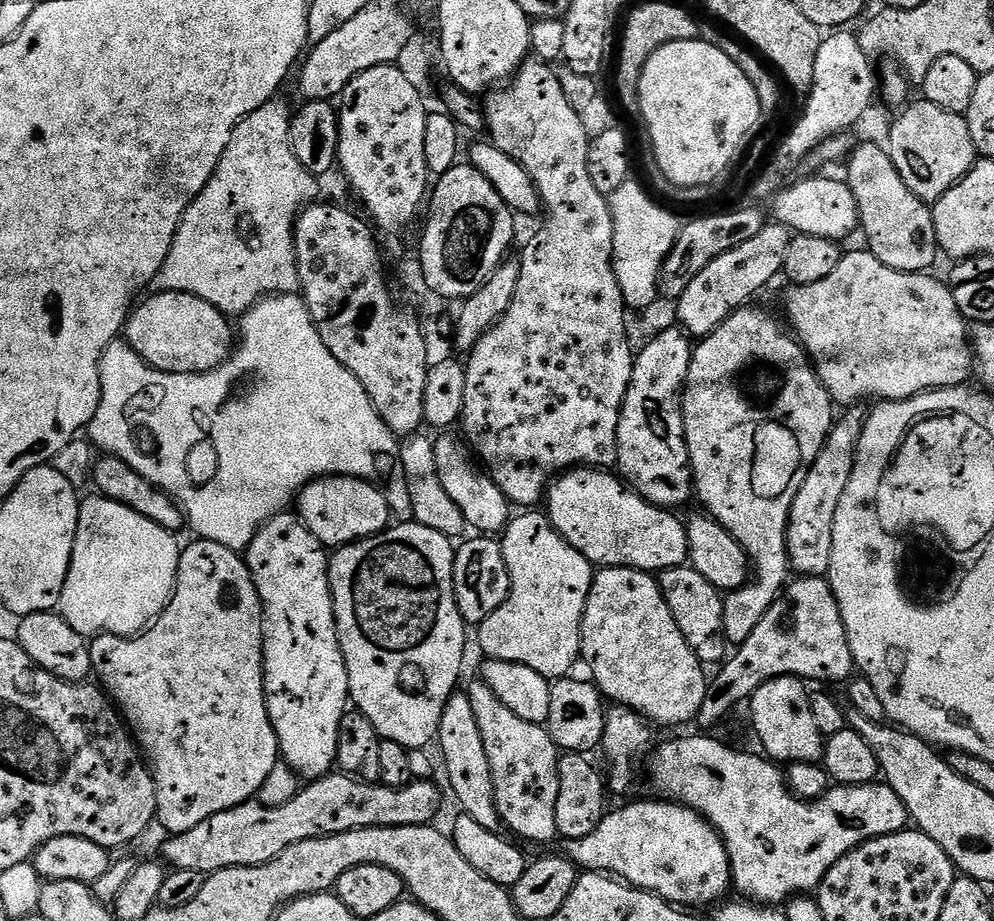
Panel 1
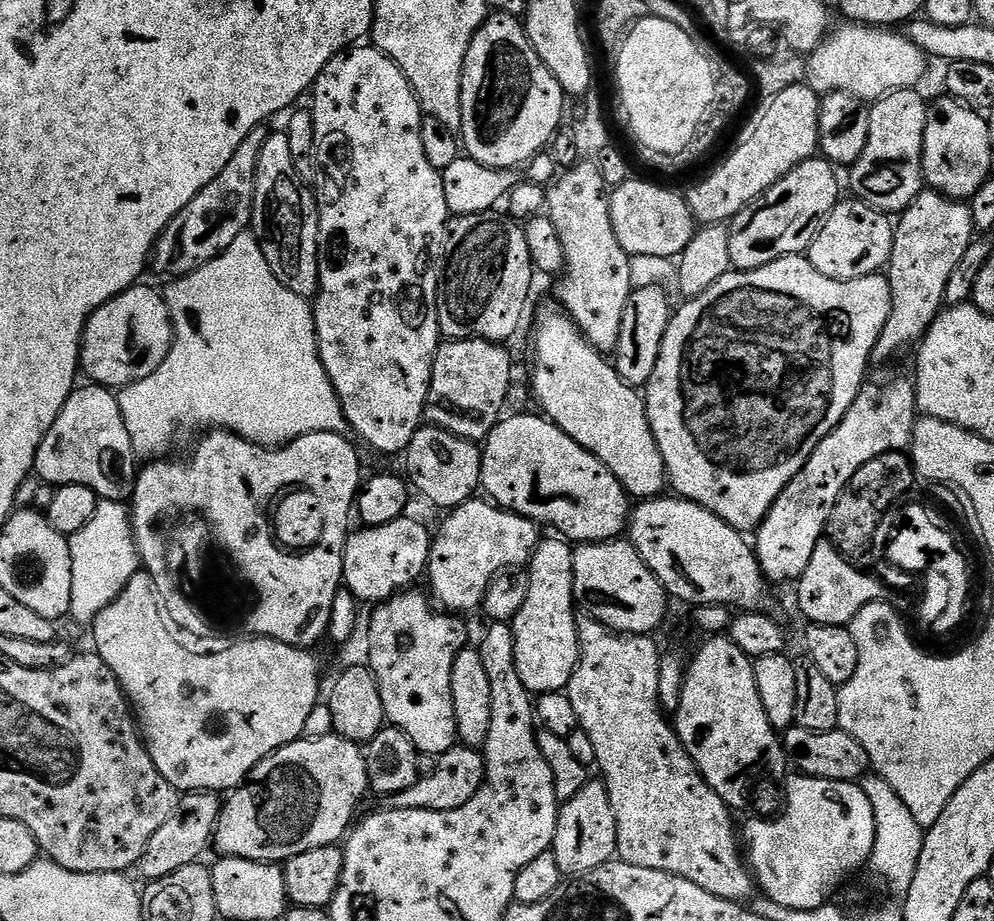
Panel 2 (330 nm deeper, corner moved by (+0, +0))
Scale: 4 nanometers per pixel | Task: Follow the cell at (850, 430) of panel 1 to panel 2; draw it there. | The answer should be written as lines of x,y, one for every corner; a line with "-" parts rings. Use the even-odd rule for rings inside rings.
922,190
910,207
899,213
886,265
888,285
892,291
892,309
872,351
877,361
890,360
903,348
911,349
924,339
928,327
945,307
946,282
950,282
954,266
962,262
962,254
966,254
973,239
971,207
965,201
952,200
938,191

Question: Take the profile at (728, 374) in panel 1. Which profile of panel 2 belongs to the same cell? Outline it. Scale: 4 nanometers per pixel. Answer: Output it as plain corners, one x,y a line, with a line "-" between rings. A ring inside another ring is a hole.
801,254
783,256
749,272
729,270
725,276
718,278
718,282
714,282
714,286
710,286
710,290
685,299
683,303
680,309
677,307
672,313
672,319
669,320
668,329
662,338
658,366
654,366
654,374
646,385
648,421
668,471
668,484
676,491
673,493
685,500
693,500
695,504
700,504
722,518
730,527
748,534
760,527
778,494
782,494
794,474
798,474
802,466
806,466
810,454
814,454
822,438
829,436
839,426
858,398
860,389
866,383
864,375
868,372
868,360
873,359
872,351
882,334
882,326
886,326
886,318
890,318
892,291
887,275
863,276
857,280
826,278
826,274
818,274
818,270
814,270
807,255

